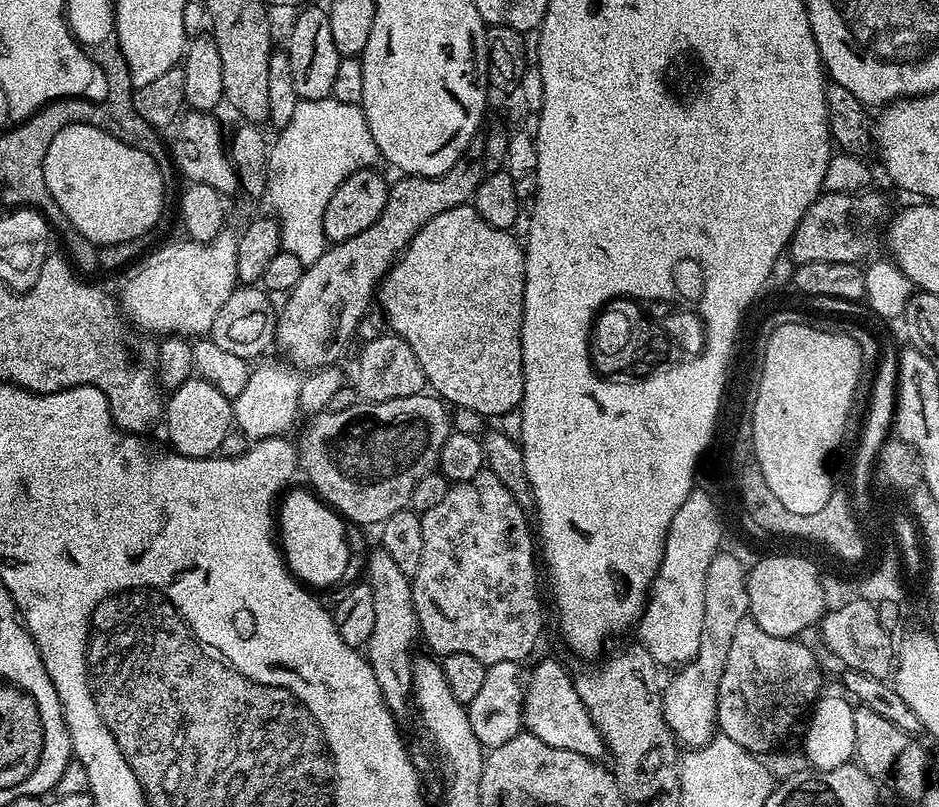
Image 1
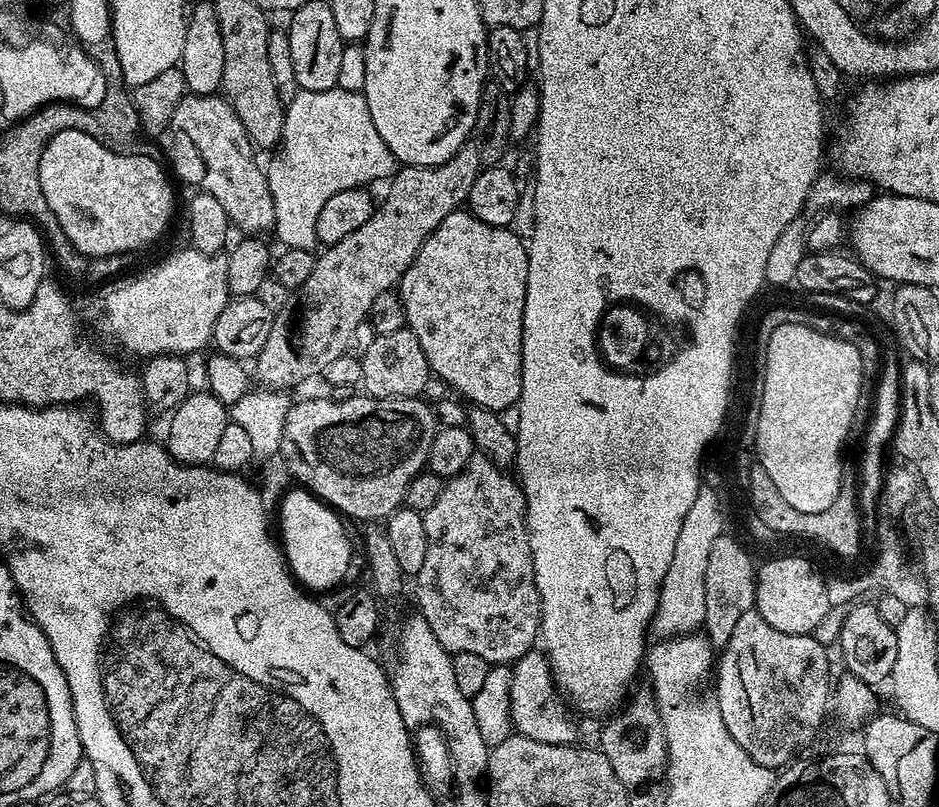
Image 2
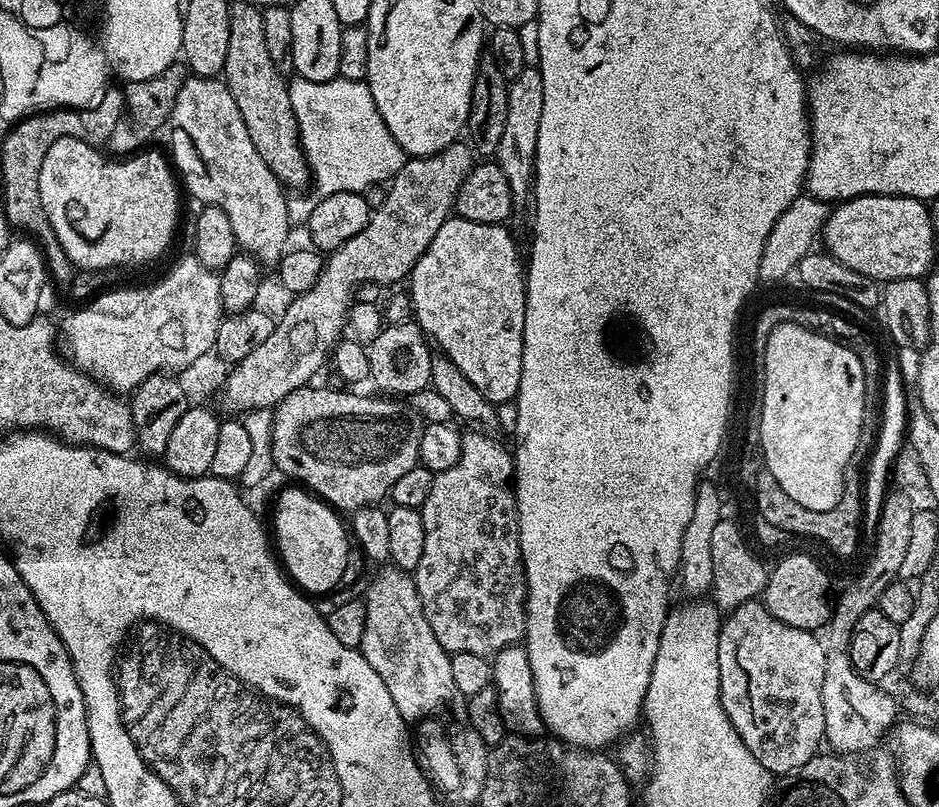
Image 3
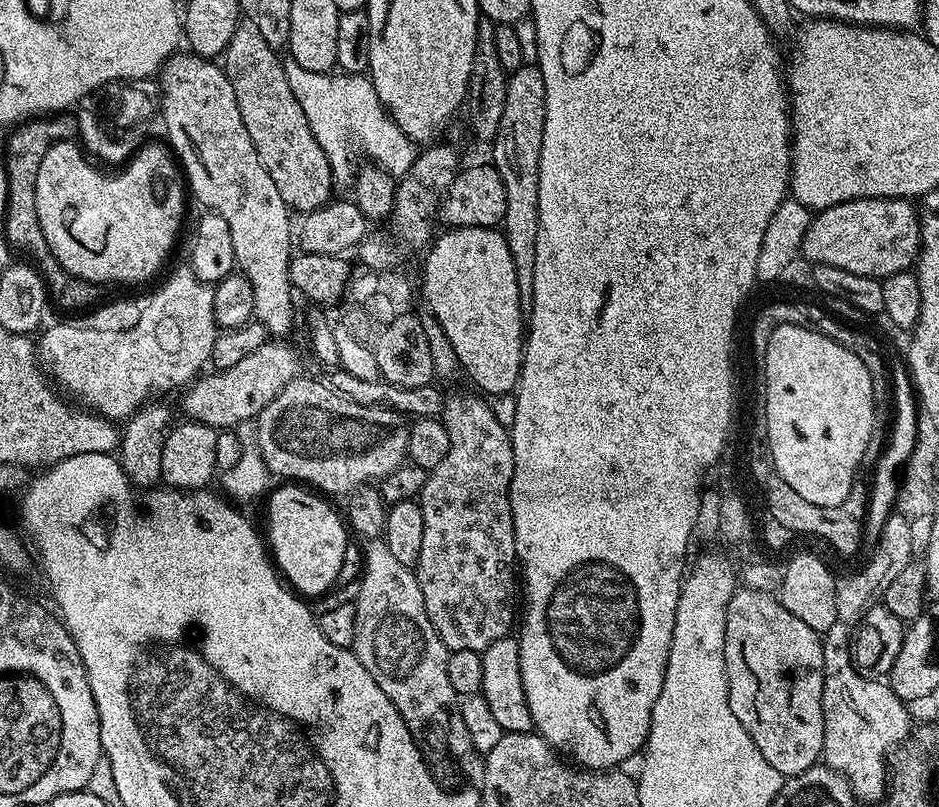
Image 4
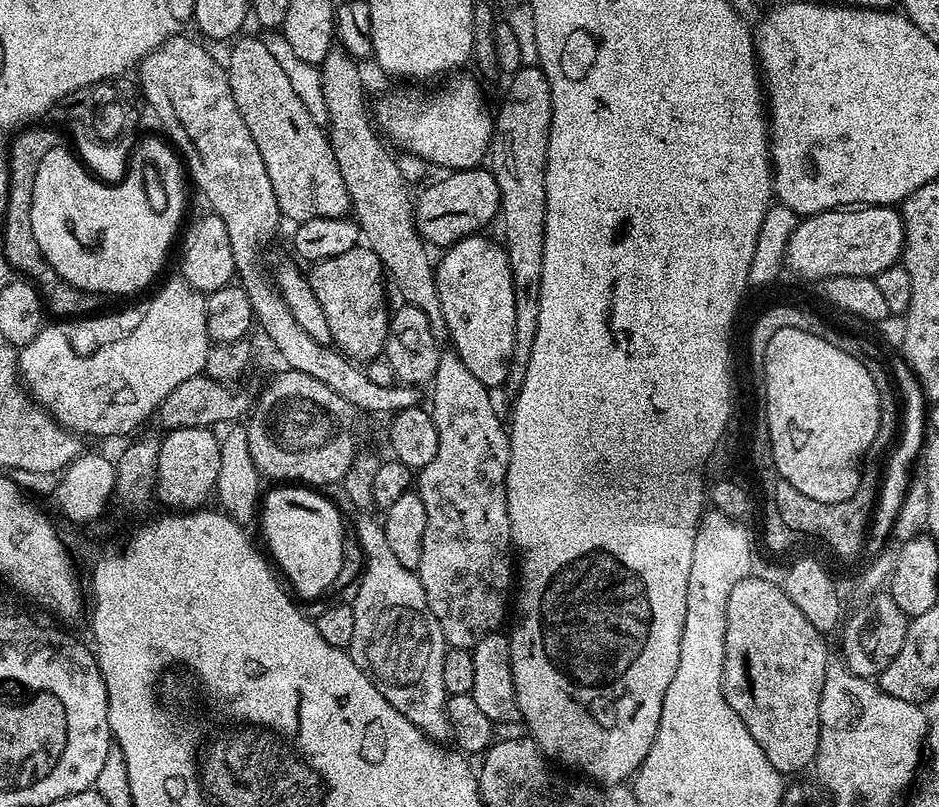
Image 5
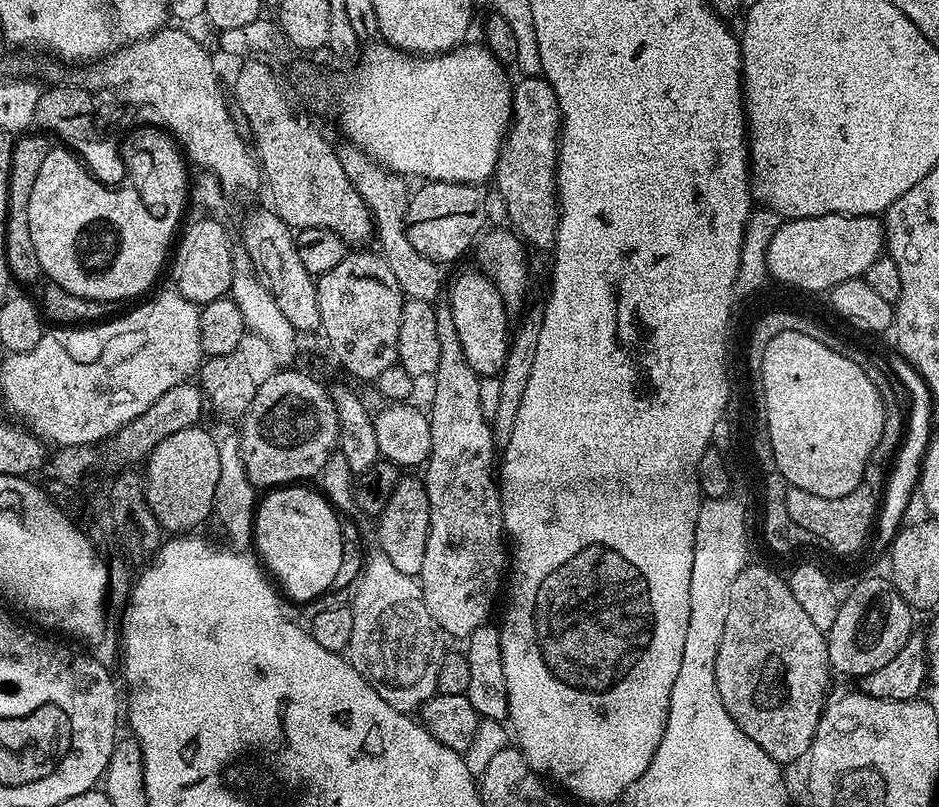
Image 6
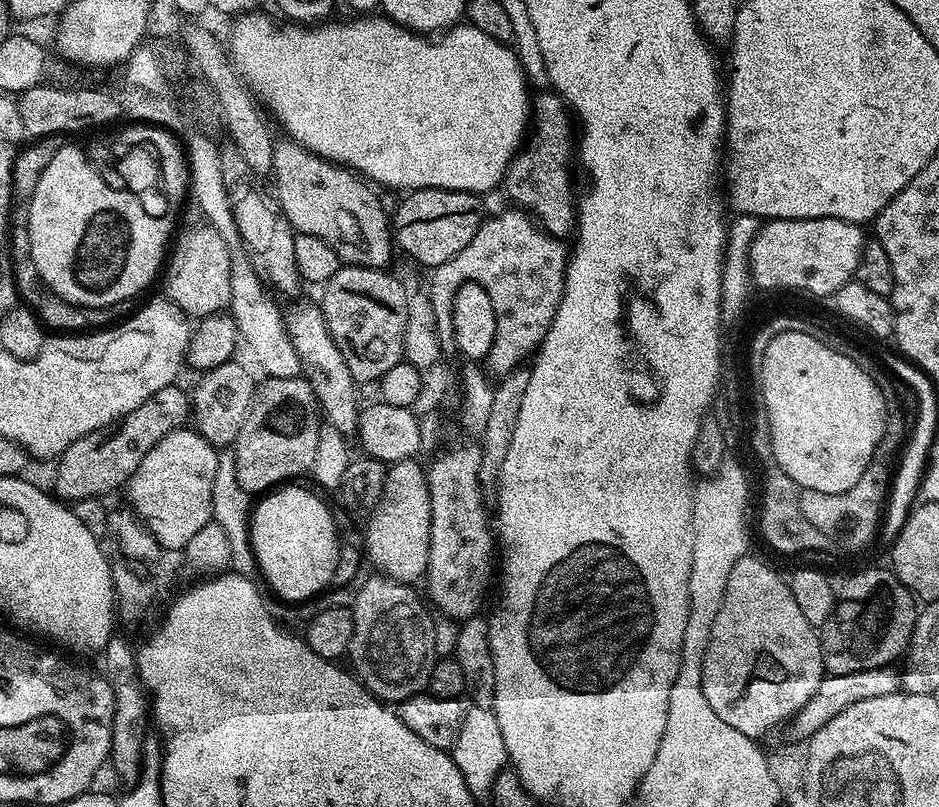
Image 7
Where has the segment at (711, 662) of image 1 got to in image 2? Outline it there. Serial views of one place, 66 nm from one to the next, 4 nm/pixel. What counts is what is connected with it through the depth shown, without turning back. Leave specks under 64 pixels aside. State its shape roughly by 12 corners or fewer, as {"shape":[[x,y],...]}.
{"shape":[[721,534],[706,562],[703,635],[722,650],[756,607],[748,552]]}

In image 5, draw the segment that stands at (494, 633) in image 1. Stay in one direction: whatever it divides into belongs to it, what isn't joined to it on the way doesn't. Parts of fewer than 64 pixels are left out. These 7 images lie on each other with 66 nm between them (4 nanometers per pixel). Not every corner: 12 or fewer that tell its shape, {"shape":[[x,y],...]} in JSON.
{"shape":[[441,351],[418,575],[445,645],[514,588],[510,432]]}

